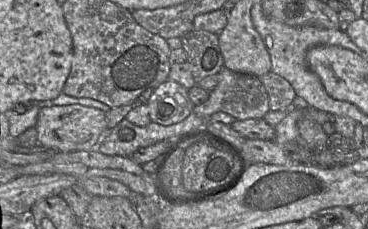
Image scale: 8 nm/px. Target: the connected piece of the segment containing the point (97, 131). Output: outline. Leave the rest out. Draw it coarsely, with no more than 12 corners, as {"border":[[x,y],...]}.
{"border":[[79,104],[40,109],[37,144],[91,150],[106,113]]}

